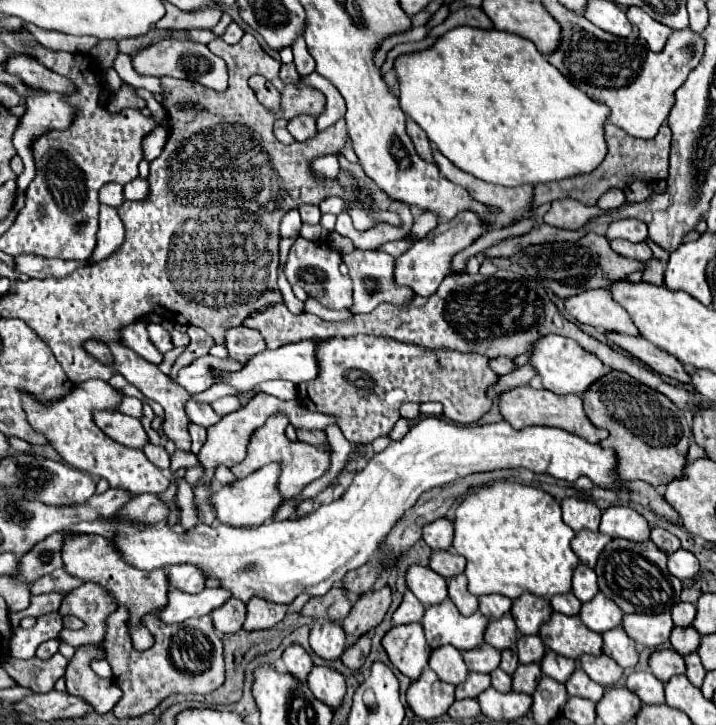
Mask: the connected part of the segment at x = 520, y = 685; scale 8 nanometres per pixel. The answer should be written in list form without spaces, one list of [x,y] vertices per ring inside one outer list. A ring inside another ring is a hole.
[[[532,662],[532,664],[520,664],[516,668],[516,674],[512,674],[512,690],[514,692],[524,692],[524,694],[532,694],[536,690],[538,678],[542,676],[540,664]]]

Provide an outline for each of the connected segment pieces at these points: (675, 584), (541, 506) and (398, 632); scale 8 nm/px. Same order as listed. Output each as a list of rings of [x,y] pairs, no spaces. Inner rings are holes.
[[[614,538],[600,552],[598,564],[594,568],[594,572],[598,576],[600,592],[604,596],[608,596],[610,600],[614,600],[618,604],[618,608],[626,614],[670,612],[672,606],[676,606],[680,602],[682,584],[676,576],[672,576],[668,572],[666,560],[668,560],[668,556],[662,550],[658,550],[652,540],[630,542],[630,540]]]
[[[498,480],[484,488],[472,490],[472,494],[466,494],[466,498],[460,502],[454,518],[452,548],[454,552],[466,558],[468,590],[474,596],[502,594],[514,600],[524,592],[536,596],[556,596],[570,592],[572,572],[580,564],[580,560],[570,548],[572,538],[574,530],[564,524],[560,514],[560,504],[548,492],[534,486]]]
[[[402,624],[390,628],[382,638],[382,648],[386,650],[390,662],[410,680],[420,678],[432,652],[420,624]]]

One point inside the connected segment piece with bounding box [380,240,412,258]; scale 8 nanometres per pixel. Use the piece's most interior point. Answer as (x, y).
(394, 249)

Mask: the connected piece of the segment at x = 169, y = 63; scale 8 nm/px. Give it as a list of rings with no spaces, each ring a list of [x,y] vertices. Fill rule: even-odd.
[[[162,40],[146,50],[136,52],[132,58],[132,66],[140,76],[170,76],[170,78],[186,78],[192,82],[200,82],[206,88],[212,90],[226,90],[228,86],[228,70],[226,62],[212,54],[206,44],[196,42],[184,42],[184,40]]]

